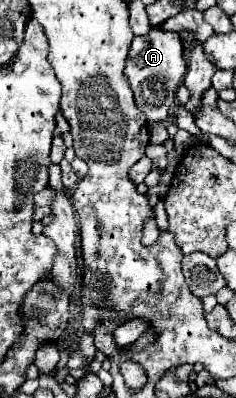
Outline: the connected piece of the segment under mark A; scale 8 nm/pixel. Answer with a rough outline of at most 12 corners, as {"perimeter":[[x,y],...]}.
{"perimeter":[[177,33],[133,39],[125,65],[135,105],[167,121],[185,75]]}

